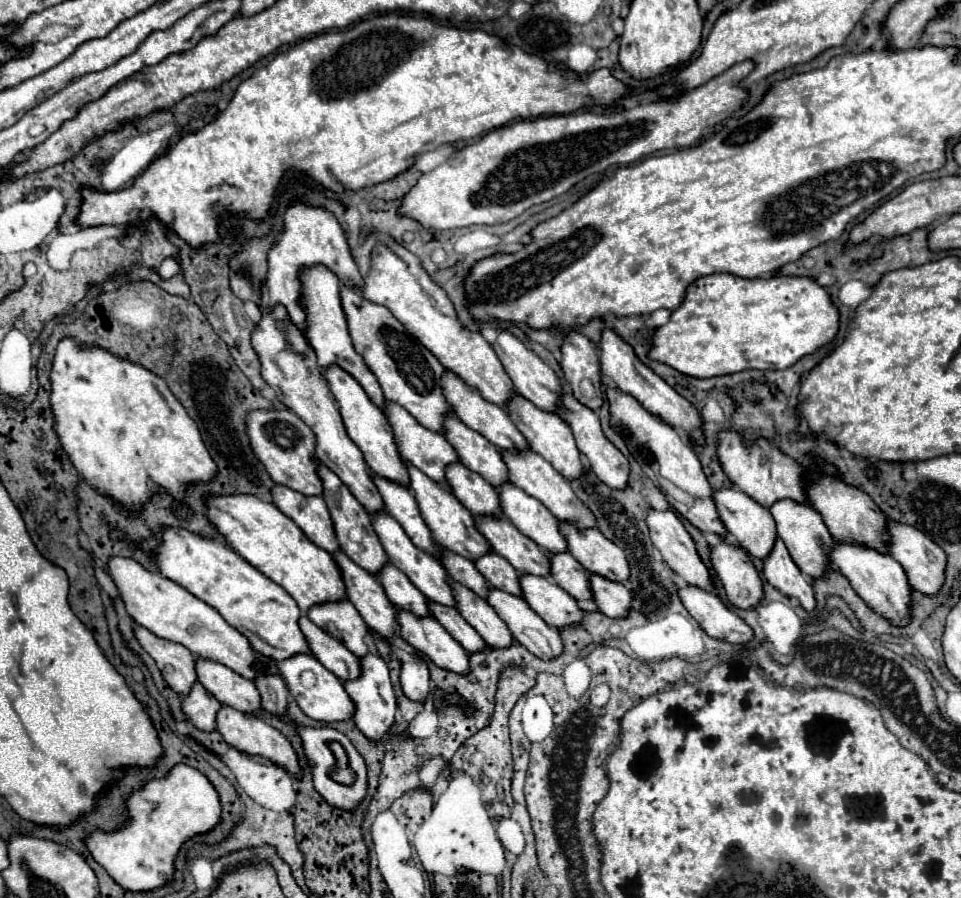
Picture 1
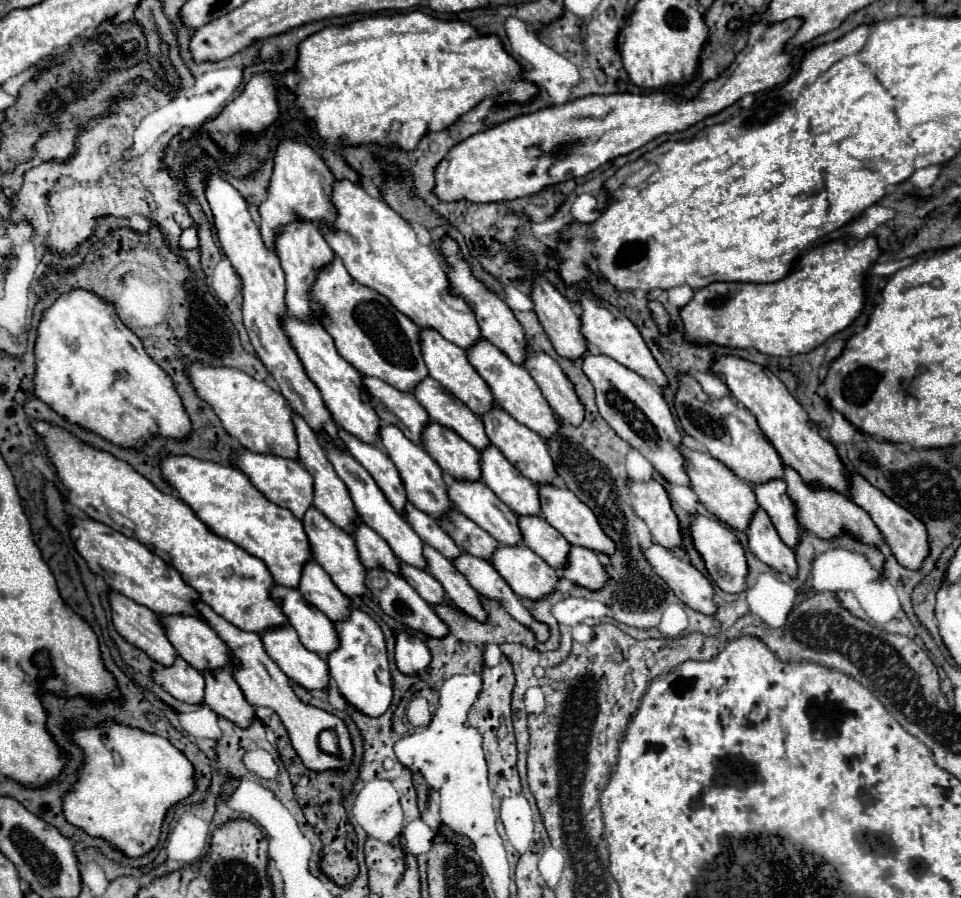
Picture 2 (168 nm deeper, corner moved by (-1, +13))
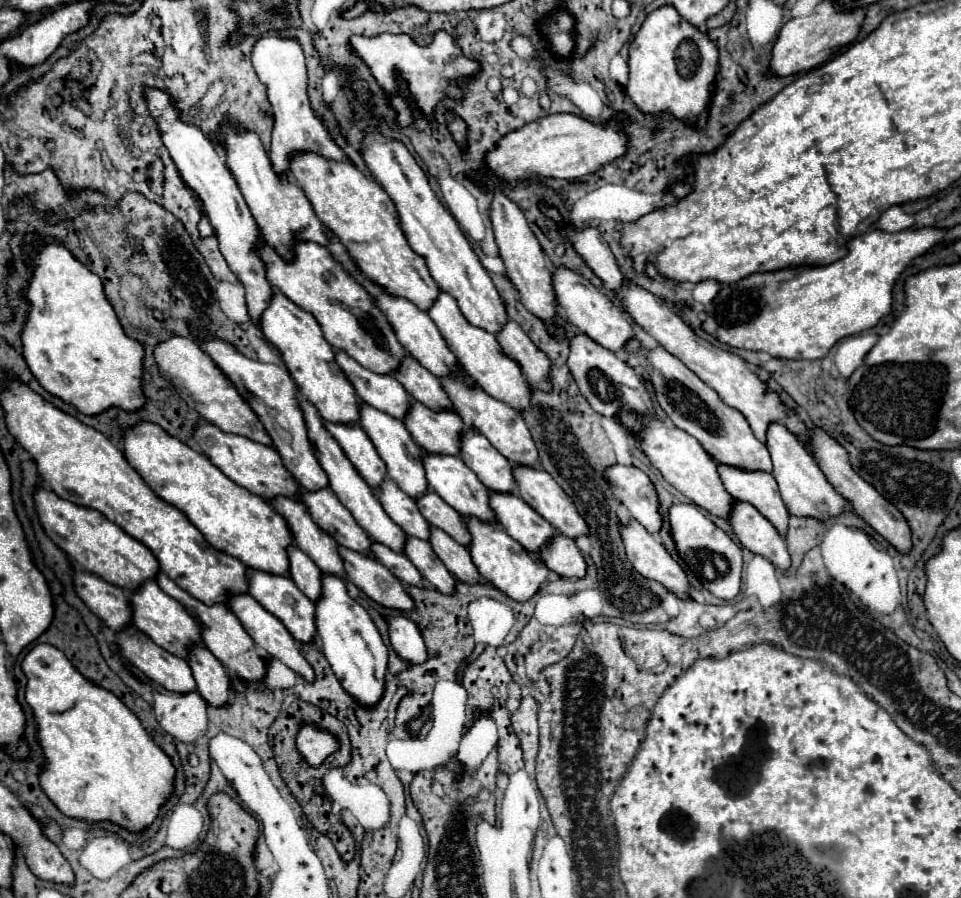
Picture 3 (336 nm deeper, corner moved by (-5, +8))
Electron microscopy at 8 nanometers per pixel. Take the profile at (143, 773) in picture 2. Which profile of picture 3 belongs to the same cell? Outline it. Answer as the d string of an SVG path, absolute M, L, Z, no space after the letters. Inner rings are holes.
M38 643L38 645L34 645L34 647L26 653L26 657L22 659L20 667L22 667L22 671L24 671L26 679L28 679L24 697L26 697L26 703L28 703L30 709L32 709L34 723L36 723L36 739L38 739L38 745L42 747L44 761L46 761L44 767L42 767L42 771L40 771L40 787L42 787L44 793L50 797L50 801L52 801L64 815L74 817L74 819L86 819L86 821L104 821L104 819L108 819L108 821L118 823L118 825L122 825L122 827L126 827L126 829L130 829L130 831L140 831L140 829L144 829L144 827L148 827L148 825L156 819L160 805L162 805L162 803L168 799L168 795L172 793L172 785L174 785L174 765L172 765L170 757L152 741L152 737L150 737L150 735L146 733L146 729L140 725L138 717L136 717L114 693L108 693L106 689L100 689L100 685L88 681L88 679L66 659L66 655L64 655L60 649L56 649L54 645L48 645L48 643Z

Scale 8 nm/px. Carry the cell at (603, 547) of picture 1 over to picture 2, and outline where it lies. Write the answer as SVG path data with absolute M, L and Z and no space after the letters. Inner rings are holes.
M546 484L546 486L538 486L540 492L540 502L542 502L542 514L546 518L548 524L552 524L570 544L594 550L594 552L602 552L612 556L612 552L616 552L616 544L612 544L612 538L604 534L604 530L600 528L594 512L576 498L576 494L572 494L568 488L560 488L560 484Z

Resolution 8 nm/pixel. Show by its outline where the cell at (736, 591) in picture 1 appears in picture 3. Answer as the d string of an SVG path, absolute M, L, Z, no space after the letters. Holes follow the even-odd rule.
M674 503L668 509L668 521L670 521L670 535L676 543L678 555L690 567L690 571L700 579L704 589L708 589L712 595L724 601L732 601L740 593L740 583L742 583L740 547L720 527L716 527L694 503Z

